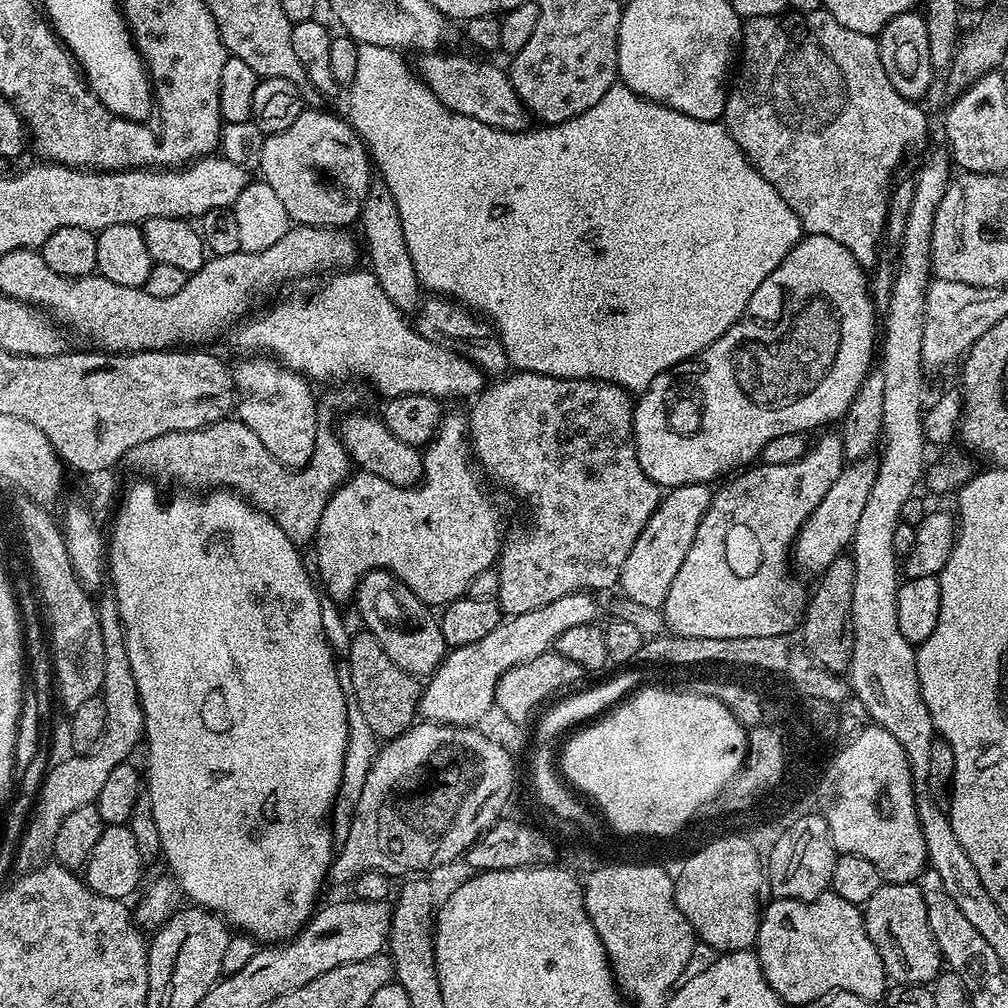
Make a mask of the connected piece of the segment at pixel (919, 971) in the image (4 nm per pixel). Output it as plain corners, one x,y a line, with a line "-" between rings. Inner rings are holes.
881,883
878,894
863,905
862,911
870,942
874,942
889,977
897,984
931,985
942,971
942,957
930,930
919,883

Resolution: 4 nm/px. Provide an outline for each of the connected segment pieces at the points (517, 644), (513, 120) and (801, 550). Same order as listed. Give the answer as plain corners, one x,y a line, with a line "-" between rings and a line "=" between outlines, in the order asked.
581,590
579,592
571,592
566,594
562,598
558,598
558,602
550,602
550,606
538,606
538,610
530,610
526,614
518,614
517,616
507,617
498,627
494,630
490,630
490,634
486,634
486,638
481,638
479,642
470,642
470,646
462,646
461,648
451,649
445,655
442,663
436,667
435,672
431,676
427,677
426,683
423,685
420,694
420,707
418,709
419,715
423,717
425,721
435,722
438,724
454,724
457,726
476,726
480,719
487,714
488,711
493,711
496,703
496,687
498,682
502,678
502,674
506,674
506,670
510,670
514,666
518,666
522,662
530,662
530,658
538,658
542,653
549,651
555,645
558,634
563,634
565,630
570,630
570,626
582,626
583,624
591,624
597,619
596,617
596,600
595,595
589,594
587,591
=
448,51
423,53
419,57
420,68
418,64
420,79
443,104
466,118
478,118
478,122
486,122
486,126
503,132
529,131
529,110
514,90
512,79
503,67
500,69
498,65
488,61
491,59
481,58
479,55
463,56
460,52
=
872,458
853,460
842,470
834,486
826,490
822,502
814,506
814,514
806,518
802,530
796,536
796,543
790,549
791,559
804,572
819,574
834,562
834,558
845,555
846,549
854,538
854,530
858,530
858,521
863,508
866,507
870,486
874,486
877,461

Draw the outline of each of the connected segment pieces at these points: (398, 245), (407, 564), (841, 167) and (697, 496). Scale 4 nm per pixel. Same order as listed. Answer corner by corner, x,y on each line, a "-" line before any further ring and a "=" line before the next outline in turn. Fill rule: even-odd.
379,178
373,179
366,194
366,202
362,202
358,228
364,231
364,240
368,243
368,260
372,263
369,264
370,271
380,279
382,290
386,290
390,302
394,302
394,306
398,306
405,314
415,313
422,304
422,285
416,276
410,250
406,246
406,234
402,230
398,202
394,202
390,186
386,186
=
449,411
422,455
424,478
415,488
394,486
386,482
386,478
378,478
378,474
356,470
326,504
322,522
318,522
314,545
316,566
325,588
334,599
351,601
366,573
387,570
394,573
423,604
447,606
469,591
478,574
499,561
502,543
500,508
488,497
480,481
481,473
472,455
467,415
463,411
=
788,10
783,15
750,16
743,21
742,59
728,88
728,101
724,107
722,123
734,138
734,142
738,142
738,146
746,154
748,163
755,166
758,174
762,174
762,178
766,178
766,182
770,182
770,186
774,186
778,194
782,194
786,206
790,206
790,210
794,210
794,214
800,219
805,233
834,238
834,242
842,242
842,246
846,246
846,250
854,254
854,258
865,270
872,270
878,263
876,255
880,252
880,236
882,240
886,232
888,198
894,187
892,175
895,174
904,151
922,143
928,136
928,116
920,107
917,101
902,98
902,94
898,94
898,90
890,86
890,78
886,78
886,70
882,70
879,43
873,37
858,34
858,30
846,30
842,22
838,22
823,10
806,13
=
707,483
683,484
663,493
660,507
638,534
630,554
626,554
626,562
622,562
618,588
627,599
638,602
638,606
663,609
670,582
686,562
686,552
694,542
694,534
698,534
698,522
702,522
713,495

